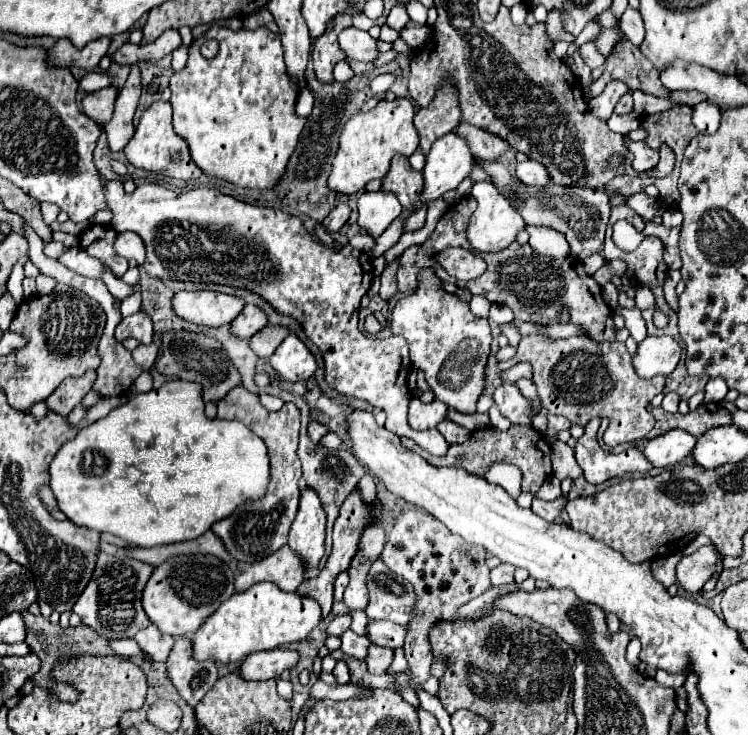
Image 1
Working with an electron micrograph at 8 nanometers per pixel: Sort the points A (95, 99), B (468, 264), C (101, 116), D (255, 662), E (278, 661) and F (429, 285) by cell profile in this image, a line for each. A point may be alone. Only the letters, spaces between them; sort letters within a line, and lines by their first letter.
A C
B
D E
F

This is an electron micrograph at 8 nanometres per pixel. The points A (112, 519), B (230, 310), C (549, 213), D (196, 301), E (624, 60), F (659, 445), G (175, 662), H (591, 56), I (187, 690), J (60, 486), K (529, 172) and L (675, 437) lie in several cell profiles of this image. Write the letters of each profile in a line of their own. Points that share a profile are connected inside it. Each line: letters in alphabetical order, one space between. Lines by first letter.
A J
B D
C
E
F L
G I
H
K

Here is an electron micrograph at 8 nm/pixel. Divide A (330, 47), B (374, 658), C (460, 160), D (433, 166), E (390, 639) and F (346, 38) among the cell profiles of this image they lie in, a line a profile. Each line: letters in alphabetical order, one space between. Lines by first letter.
A
B
C D
E
F

